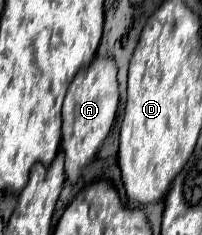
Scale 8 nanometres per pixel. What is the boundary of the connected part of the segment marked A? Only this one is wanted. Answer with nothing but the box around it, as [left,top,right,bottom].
[62,55,118,183]

